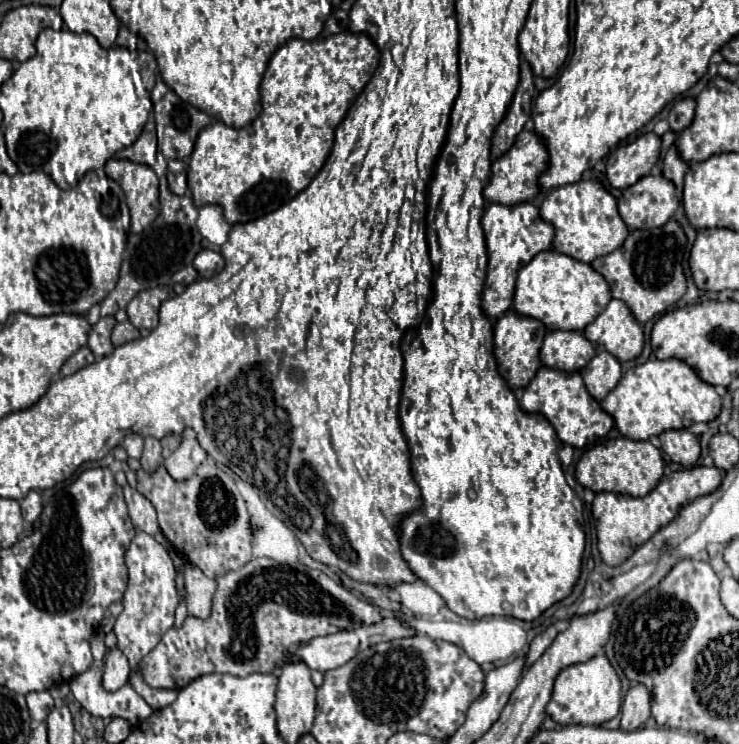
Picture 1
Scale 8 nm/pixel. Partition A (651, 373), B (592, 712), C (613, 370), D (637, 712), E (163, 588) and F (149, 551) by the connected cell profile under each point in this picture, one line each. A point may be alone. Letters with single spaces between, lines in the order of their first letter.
A
B
C
D
E F

